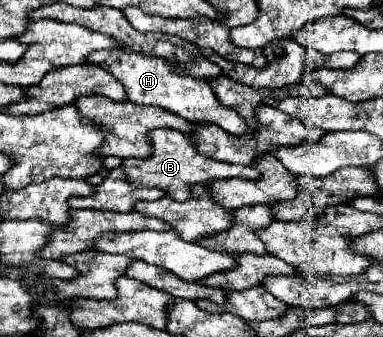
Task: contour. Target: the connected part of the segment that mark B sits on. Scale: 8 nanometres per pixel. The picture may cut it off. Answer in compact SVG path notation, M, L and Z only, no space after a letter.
M152 130L150 132L154 154L150 158L126 158L122 162L122 168L136 186L158 186L166 190L168 196L174 200L188 200L192 198L192 186L194 184L212 184L216 180L228 180L228 178L242 178L242 180L258 180L262 174L256 168L220 162L210 156L204 156L196 150L196 142L190 138L190 134L182 134L178 130Z

